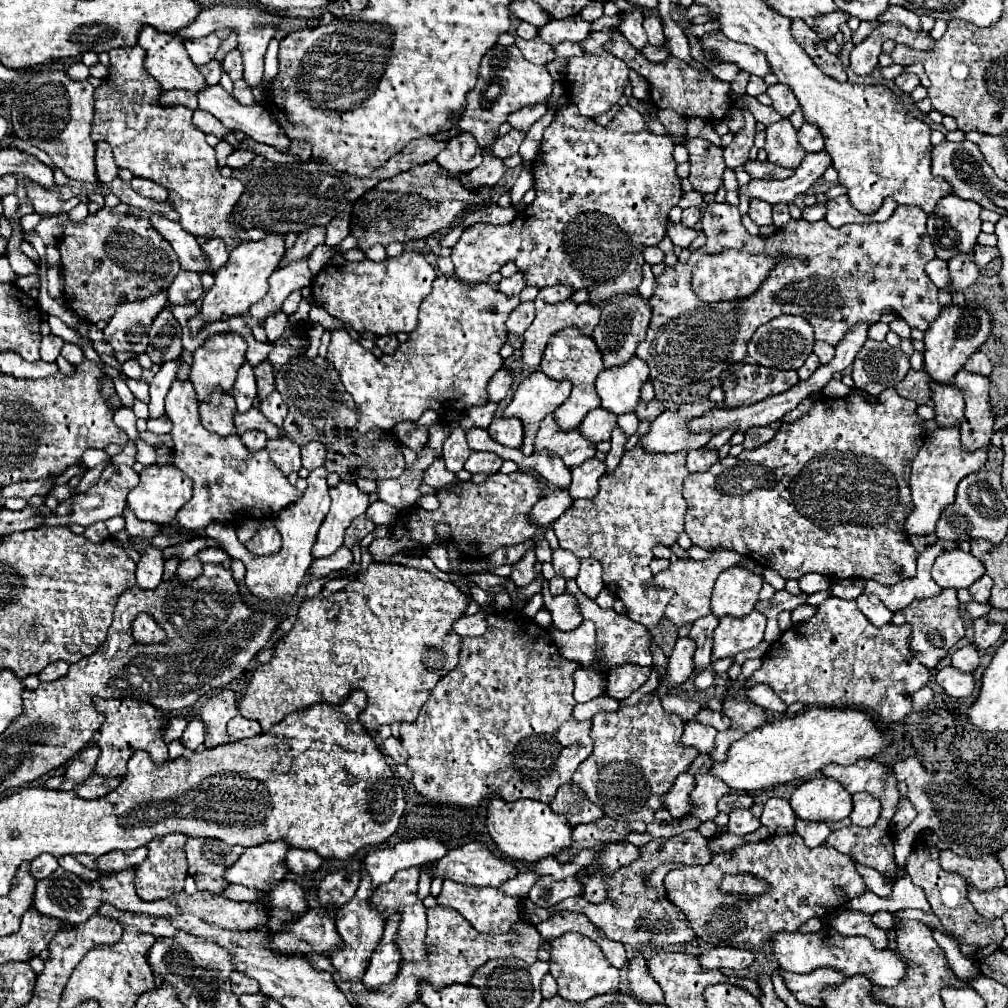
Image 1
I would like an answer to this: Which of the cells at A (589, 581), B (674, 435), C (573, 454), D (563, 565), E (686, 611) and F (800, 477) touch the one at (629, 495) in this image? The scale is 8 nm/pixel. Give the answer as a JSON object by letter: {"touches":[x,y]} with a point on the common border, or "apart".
{"A":{"touches":[600,565]},"B":{"touches":[659,453]},"C":"apart","D":{"touches":[569,551]},"E":{"touches":[663,588]},"F":{"touches":[685,501]}}

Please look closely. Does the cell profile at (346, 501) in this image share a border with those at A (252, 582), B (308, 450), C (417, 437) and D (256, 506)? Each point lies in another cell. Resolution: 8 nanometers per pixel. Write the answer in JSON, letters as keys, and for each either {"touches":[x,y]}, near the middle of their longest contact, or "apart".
{"A":{"touches":[321,523]},"B":"apart","C":"apart","D":"apart"}

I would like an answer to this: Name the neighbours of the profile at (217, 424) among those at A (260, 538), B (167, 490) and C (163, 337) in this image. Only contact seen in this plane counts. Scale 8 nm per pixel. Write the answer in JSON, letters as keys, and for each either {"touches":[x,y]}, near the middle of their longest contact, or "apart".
{"A":"apart","B":"apart","C":"apart"}

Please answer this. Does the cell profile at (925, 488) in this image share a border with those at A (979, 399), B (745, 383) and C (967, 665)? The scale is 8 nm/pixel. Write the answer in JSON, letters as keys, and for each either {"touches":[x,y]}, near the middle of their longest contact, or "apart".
{"A":{"touches":[961,445]},"B":"apart","C":"apart"}

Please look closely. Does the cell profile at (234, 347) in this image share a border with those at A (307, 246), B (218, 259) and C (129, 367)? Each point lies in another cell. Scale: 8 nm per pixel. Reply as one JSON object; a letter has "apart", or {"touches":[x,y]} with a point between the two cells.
{"A":"apart","B":"apart","C":"apart"}

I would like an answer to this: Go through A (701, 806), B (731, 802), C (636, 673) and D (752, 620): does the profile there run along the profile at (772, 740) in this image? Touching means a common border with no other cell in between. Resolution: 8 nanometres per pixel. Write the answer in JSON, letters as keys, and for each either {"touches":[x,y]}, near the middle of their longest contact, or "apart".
{"A":{"touches":[718,777]},"B":{"touches":[741,792]},"C":"apart","D":"apart"}

